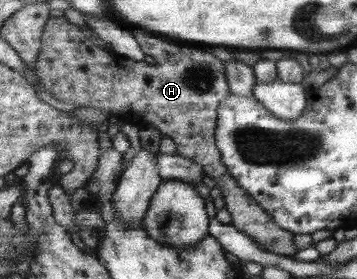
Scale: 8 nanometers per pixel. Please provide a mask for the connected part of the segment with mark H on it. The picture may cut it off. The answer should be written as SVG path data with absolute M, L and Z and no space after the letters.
M51 18L44 31L41 58L39 65L36 66L41 83L59 101L73 103L79 107L90 106L97 110L108 110L112 114L123 114L133 122L143 120L157 127L175 142L176 152L179 155L189 157L189 160L200 164L206 176L214 179L215 186L220 189L224 197L225 209L230 213L231 224L235 225L240 232L247 234L253 241L258 242L263 249L286 257L295 256L299 249L294 232L279 226L270 213L242 186L239 186L238 181L228 172L228 168L222 161L222 152L219 150L215 136L218 108L223 100L227 100L232 95L224 62L202 48L191 50L185 46L177 46L157 36L151 36L151 32L141 30L141 28L135 30L133 34L139 41L141 50L157 61L155 65L149 65L145 61L137 62L107 51L89 39L89 35L79 26L67 22L67 18Z

